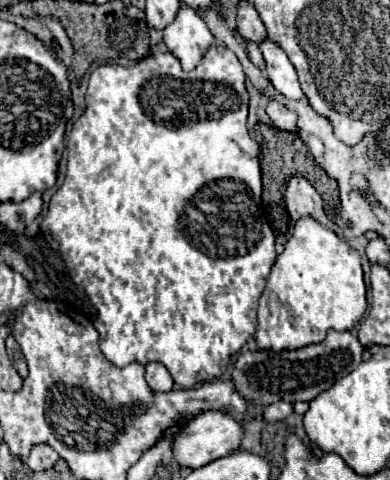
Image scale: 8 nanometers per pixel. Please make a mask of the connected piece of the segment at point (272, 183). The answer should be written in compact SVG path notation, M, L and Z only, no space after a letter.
M257 123L253 127L251 135L261 147L261 173L263 173L263 201L265 203L279 203L285 181L289 181L293 175L305 175L305 179L309 179L313 183L313 187L317 187L317 191L325 199L325 203L333 209L339 209L337 181L331 179L319 167L319 163L313 159L307 145L301 141L301 137L297 133L289 133L289 131L281 131L281 129L275 129L271 125L265 125L265 123Z

